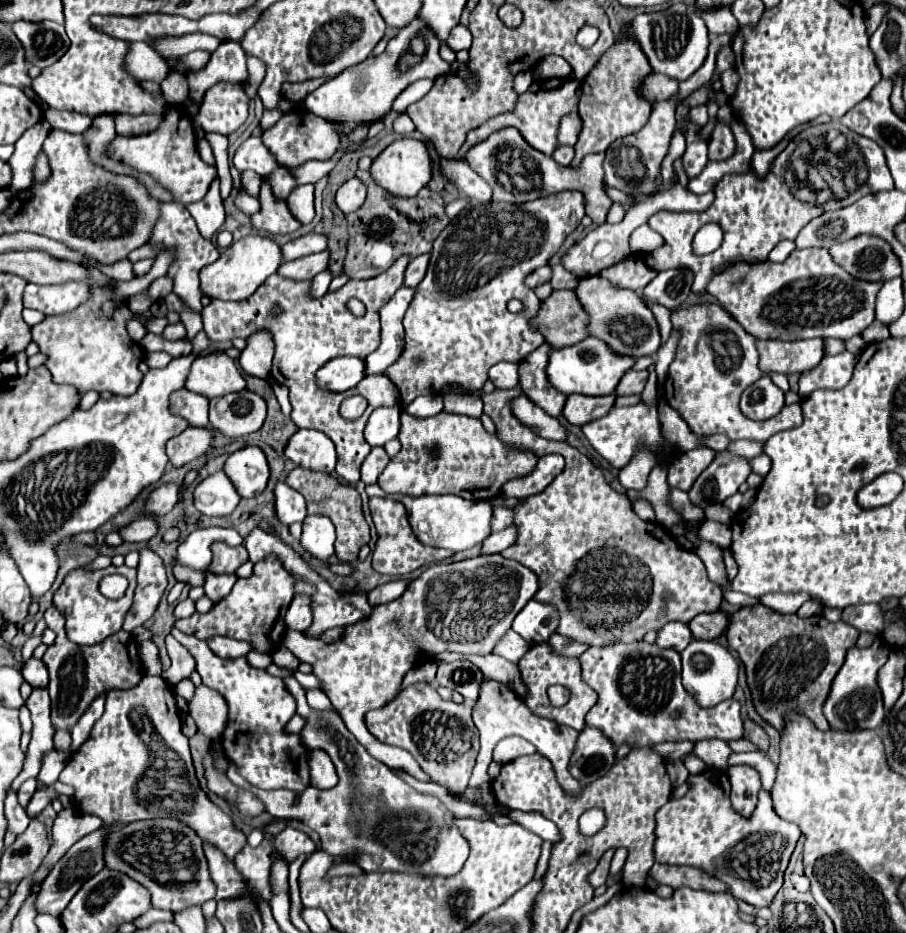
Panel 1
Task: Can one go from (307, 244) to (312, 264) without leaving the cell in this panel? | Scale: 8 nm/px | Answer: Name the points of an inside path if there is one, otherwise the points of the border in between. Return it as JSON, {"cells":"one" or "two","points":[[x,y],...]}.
{"cells":"two","points":[[284,262],[294,261],[295,259],[300,259],[301,257],[306,257],[307,255],[312,255],[313,253],[320,253],[327,250]]}

